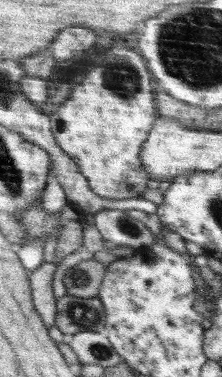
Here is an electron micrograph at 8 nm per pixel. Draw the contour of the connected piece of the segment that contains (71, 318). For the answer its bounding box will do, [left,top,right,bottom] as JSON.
[55,294,106,337]

